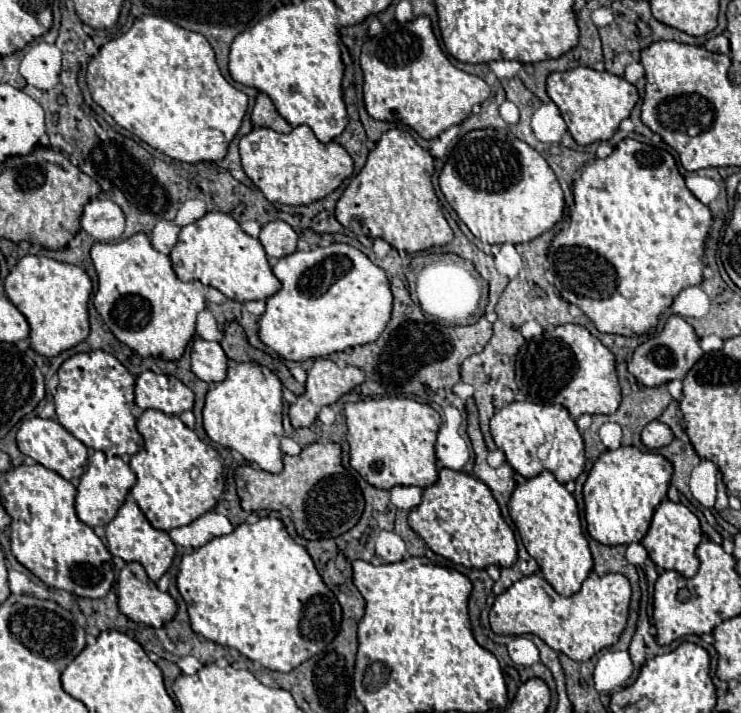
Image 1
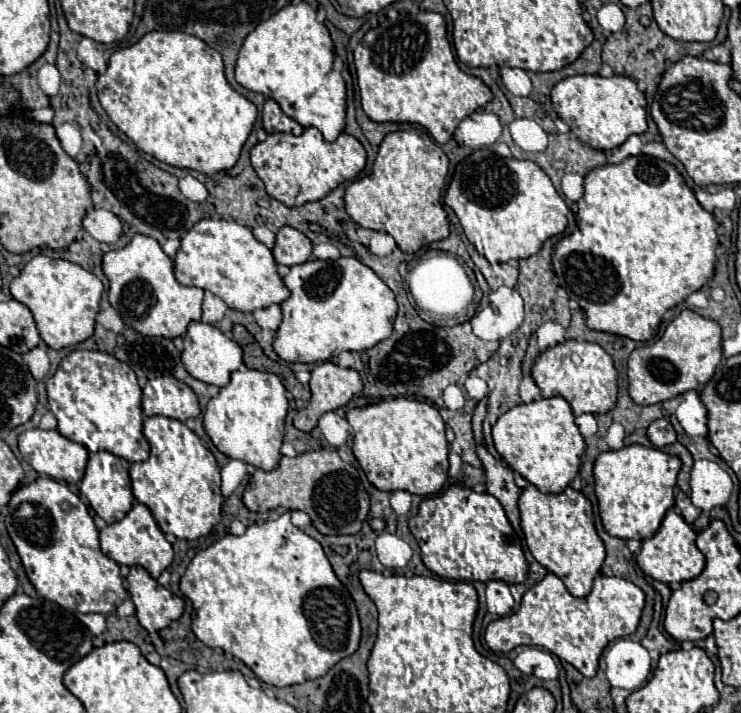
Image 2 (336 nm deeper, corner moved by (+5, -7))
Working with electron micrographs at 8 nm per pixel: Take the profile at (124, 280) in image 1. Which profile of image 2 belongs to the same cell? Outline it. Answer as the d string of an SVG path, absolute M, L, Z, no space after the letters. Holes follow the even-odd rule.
M135 235L131 243L123 249L115 249L103 255L103 273L109 279L109 303L115 311L119 311L123 323L131 327L133 331L149 337L165 337L165 339L175 339L183 337L187 331L187 325L193 321L201 321L201 301L203 301L203 291L197 287L185 287L177 283L173 277L173 261L163 253L159 243L153 237L143 237Z

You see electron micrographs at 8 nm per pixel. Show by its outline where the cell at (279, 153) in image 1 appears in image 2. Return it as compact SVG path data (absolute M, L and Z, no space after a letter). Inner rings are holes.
M307 127L305 133L301 133L299 137L297 135L289 135L289 133L273 133L263 143L257 143L251 149L251 165L253 165L255 173L259 175L259 179L263 181L265 191L271 197L275 197L277 201L281 201L287 207L299 207L299 205L305 205L305 203L319 201L325 195L329 195L339 183L355 179L361 173L361 169L365 167L365 149L351 135L341 133L333 143L327 143L327 141L323 141L319 129Z

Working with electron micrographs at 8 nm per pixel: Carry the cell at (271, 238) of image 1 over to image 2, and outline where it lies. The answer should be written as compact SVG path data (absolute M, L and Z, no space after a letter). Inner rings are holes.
M281 227L277 231L277 241L273 247L273 257L281 265L305 263L311 255L311 241L293 227Z

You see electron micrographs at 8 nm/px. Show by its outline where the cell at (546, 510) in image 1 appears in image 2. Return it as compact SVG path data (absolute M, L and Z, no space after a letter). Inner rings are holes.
M529 485L519 497L519 511L521 529L531 555L549 573L557 575L571 595L587 597L591 583L603 565L605 547L595 531L593 509L585 495L581 491L573 491L571 487L561 493L541 493L535 485Z

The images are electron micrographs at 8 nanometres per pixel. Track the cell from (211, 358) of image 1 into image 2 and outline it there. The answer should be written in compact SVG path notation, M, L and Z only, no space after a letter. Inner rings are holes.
M191 323L185 337L183 337L183 343L185 343L185 349L181 353L181 361L185 365L185 369L199 381L203 383L211 383L211 385L217 385L217 387L225 387L229 383L229 377L235 369L241 367L243 363L243 351L241 347L225 337L217 327L209 325L209 323Z

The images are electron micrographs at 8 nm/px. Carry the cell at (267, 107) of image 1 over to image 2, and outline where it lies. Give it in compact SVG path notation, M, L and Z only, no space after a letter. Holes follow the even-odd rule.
M267 99L263 105L263 129L267 133L303 133L303 127L297 121L289 119L273 99Z

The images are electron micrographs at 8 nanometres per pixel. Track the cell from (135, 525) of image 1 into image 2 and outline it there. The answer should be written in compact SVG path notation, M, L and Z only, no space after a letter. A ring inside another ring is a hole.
M135 503L133 509L121 521L107 525L99 533L99 539L101 539L101 551L107 557L111 557L115 563L129 565L129 567L131 565L141 565L141 567L145 567L149 571L149 575L153 579L157 579L161 575L161 571L165 571L173 561L171 543L165 539L165 535L157 527L151 511L141 503Z

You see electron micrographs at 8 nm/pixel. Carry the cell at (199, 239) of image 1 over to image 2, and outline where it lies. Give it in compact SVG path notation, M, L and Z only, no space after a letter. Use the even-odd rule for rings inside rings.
M203 219L181 239L181 247L175 255L175 279L181 285L193 285L221 297L229 309L253 313L289 297L289 289L283 285L277 263L271 249L259 243L251 229L235 221Z

